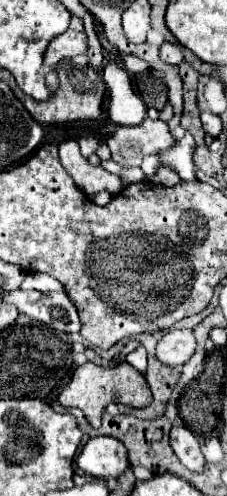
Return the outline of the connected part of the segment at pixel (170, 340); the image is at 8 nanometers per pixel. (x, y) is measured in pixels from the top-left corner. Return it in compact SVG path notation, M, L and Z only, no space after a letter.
M170 329L156 347L156 357L170 367L184 365L196 351L196 337L192 331Z

